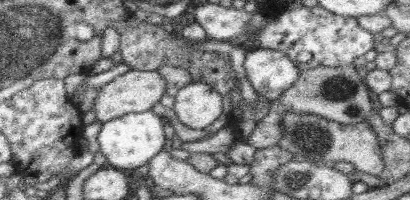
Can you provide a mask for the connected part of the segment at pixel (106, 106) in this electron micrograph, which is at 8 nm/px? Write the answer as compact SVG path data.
M129 70L104 84L94 99L97 121L152 110L165 94L165 78L156 71Z

